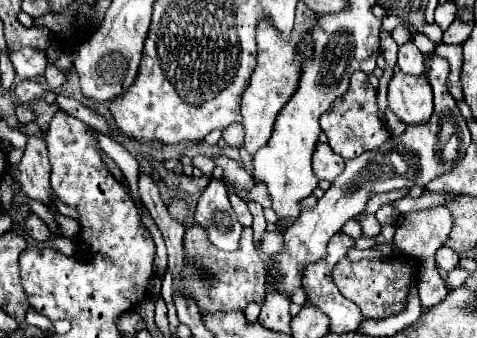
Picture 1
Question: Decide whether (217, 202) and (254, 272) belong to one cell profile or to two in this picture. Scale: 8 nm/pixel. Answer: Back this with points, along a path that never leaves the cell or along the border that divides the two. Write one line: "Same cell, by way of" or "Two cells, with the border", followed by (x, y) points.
Two cells, with the border (194, 223), (200, 224), (203, 228), (207, 229), (209, 240), (217, 248), (229, 252), (239, 249), (239, 240), (241, 239), (243, 227)

